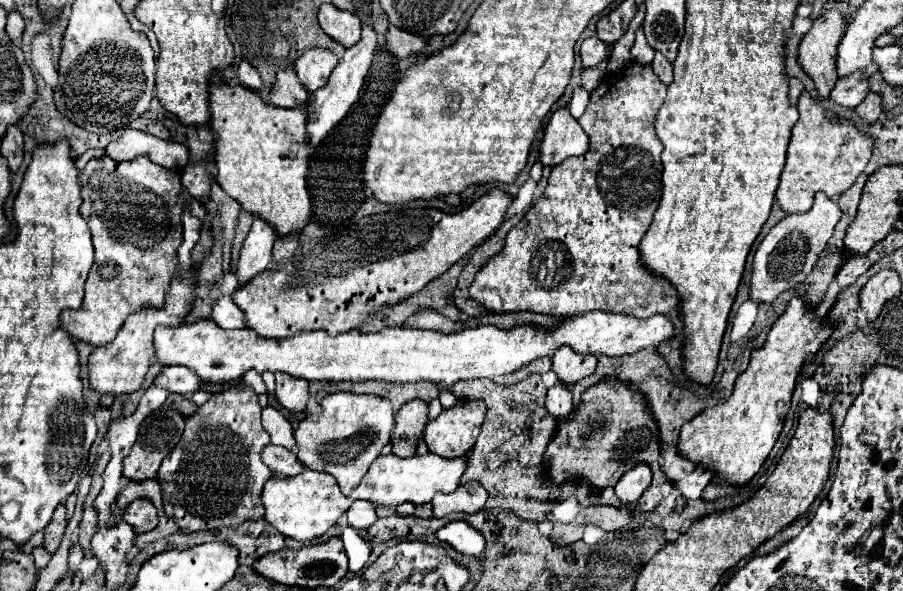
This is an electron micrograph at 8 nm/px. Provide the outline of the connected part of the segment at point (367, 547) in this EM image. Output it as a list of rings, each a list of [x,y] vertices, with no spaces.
[[[346,526],[346,528],[344,528],[344,534],[342,534],[342,542],[344,542],[344,548],[346,548],[346,556],[348,556],[348,560],[350,560],[348,568],[350,568],[352,572],[360,572],[360,570],[364,568],[370,552],[372,552],[372,542],[370,542],[370,538],[360,536],[360,534],[356,532],[356,528]]]

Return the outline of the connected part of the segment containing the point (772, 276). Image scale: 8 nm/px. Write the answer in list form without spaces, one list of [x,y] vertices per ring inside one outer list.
[[[818,192],[814,198],[814,206],[804,216],[786,216],[784,220],[780,220],[760,242],[754,254],[750,300],[758,304],[772,304],[782,292],[800,286],[806,280],[806,276],[812,272],[812,266],[816,264],[820,252],[830,240],[840,216],[842,210],[838,208],[838,204],[826,194]]]

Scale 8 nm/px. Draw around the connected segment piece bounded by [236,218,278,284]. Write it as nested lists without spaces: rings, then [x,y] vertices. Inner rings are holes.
[[[256,218],[252,224],[252,230],[240,250],[240,262],[238,262],[238,282],[244,284],[246,280],[252,280],[256,274],[272,268],[272,248],[278,238],[278,232],[274,232],[274,226],[268,224],[262,218]]]

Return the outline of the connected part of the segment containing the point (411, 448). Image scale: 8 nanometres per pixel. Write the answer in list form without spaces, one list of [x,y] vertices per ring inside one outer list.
[[[414,398],[406,402],[396,412],[396,428],[392,440],[392,452],[400,458],[410,458],[416,454],[418,438],[428,422],[428,402]]]

